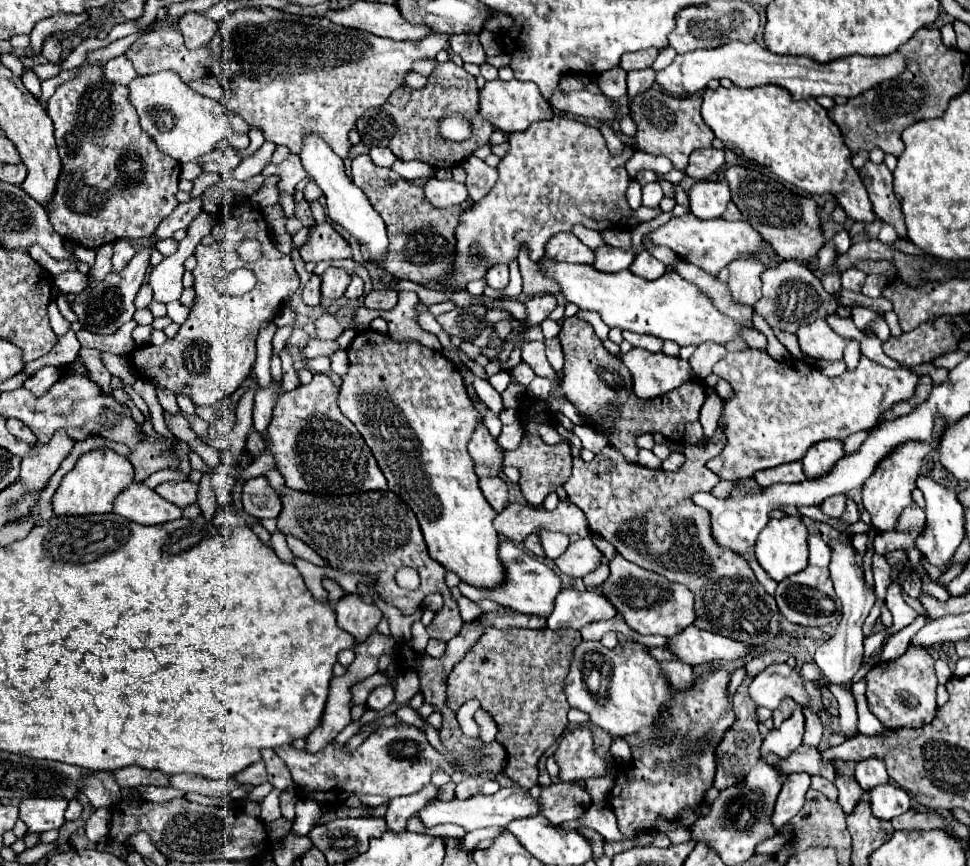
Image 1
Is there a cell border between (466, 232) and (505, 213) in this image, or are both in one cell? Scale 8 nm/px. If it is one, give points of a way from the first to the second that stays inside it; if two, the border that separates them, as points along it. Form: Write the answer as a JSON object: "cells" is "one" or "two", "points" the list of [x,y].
{"cells":"one","points":[[487,216]]}

